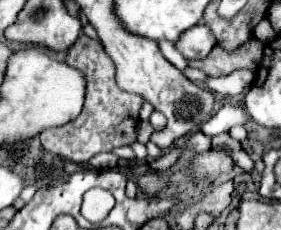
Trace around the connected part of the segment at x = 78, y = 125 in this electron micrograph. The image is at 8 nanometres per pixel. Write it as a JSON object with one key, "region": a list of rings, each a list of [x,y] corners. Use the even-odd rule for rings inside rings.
{"region":[[[80,36],[74,46],[68,50],[66,62],[70,66],[76,66],[86,76],[86,100],[84,108],[78,118],[72,122],[44,130],[40,134],[42,146],[72,162],[88,162],[94,154],[110,152],[116,146],[126,146],[136,140],[136,124],[138,124],[138,110],[142,106],[142,98],[138,94],[128,94],[118,88],[114,80],[114,64],[106,56],[100,40],[90,40],[88,36]]]}

